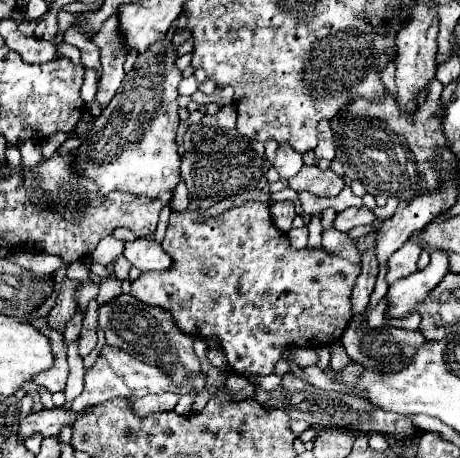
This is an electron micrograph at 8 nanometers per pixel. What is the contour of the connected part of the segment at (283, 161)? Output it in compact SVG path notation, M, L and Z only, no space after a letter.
M280 146L278 148L278 156L276 156L276 162L274 162L274 168L278 170L282 180L288 180L294 174L298 174L302 166L304 166L302 154L294 152L290 146Z

